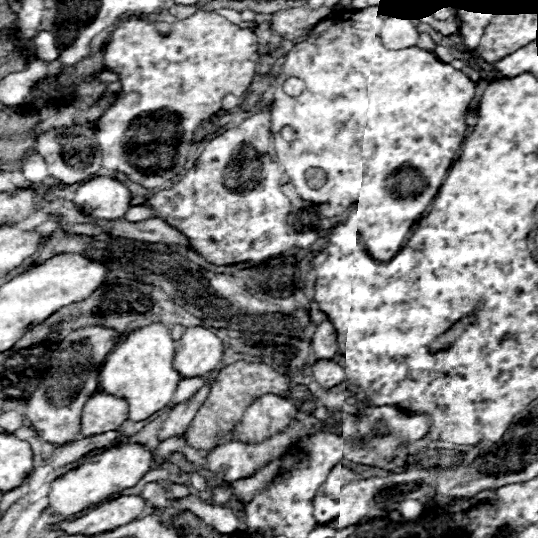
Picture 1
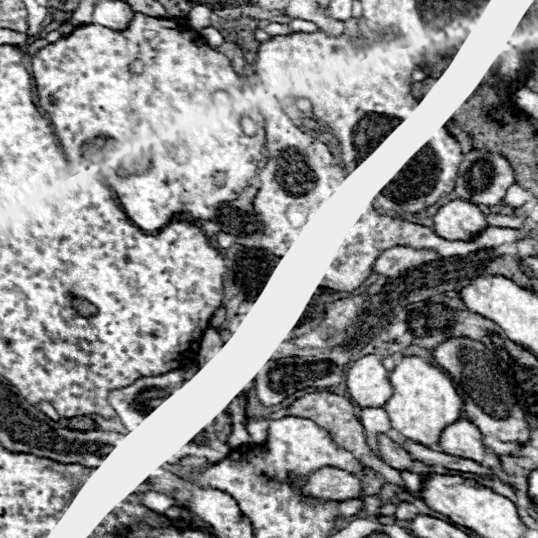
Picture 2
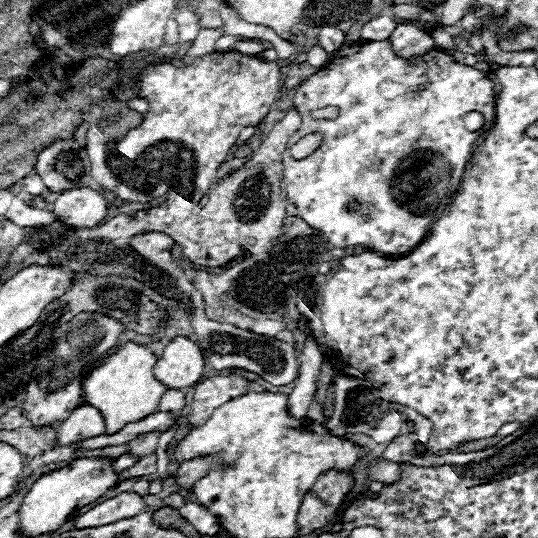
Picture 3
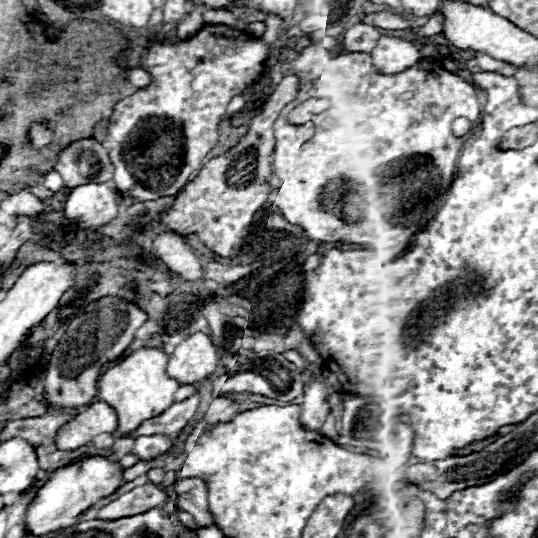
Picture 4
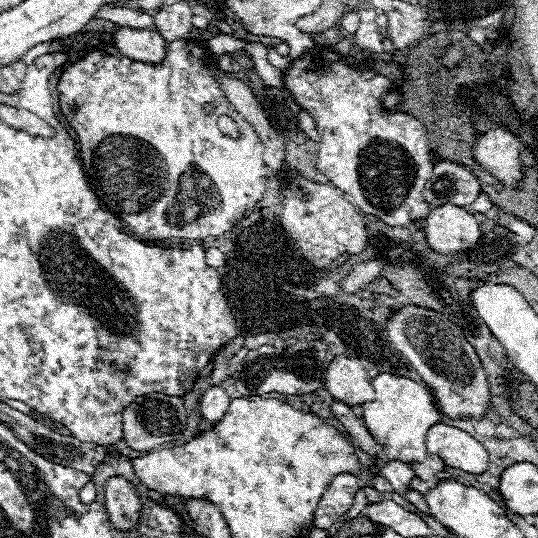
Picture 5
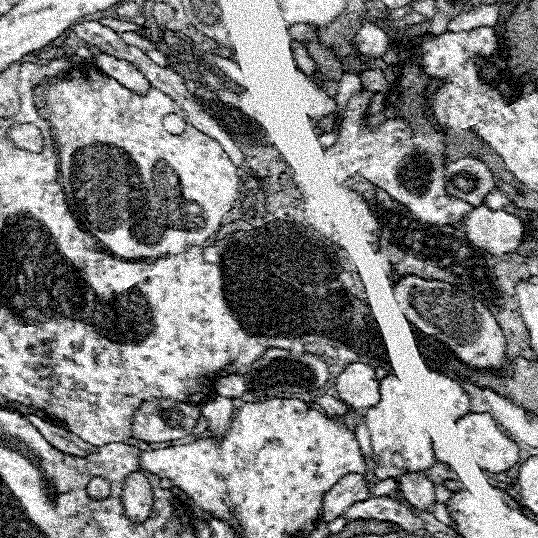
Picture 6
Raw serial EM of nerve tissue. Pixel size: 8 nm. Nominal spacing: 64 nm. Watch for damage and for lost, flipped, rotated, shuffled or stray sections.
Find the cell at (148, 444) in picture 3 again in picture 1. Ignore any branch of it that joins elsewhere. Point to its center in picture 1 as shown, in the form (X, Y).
(183, 413)

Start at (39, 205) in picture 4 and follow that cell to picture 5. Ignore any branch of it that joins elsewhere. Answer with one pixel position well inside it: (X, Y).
(519, 227)

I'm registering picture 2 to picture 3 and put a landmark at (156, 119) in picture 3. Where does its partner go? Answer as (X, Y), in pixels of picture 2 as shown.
(391, 94)

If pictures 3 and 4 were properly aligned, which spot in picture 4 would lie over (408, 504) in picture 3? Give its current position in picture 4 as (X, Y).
(415, 535)

